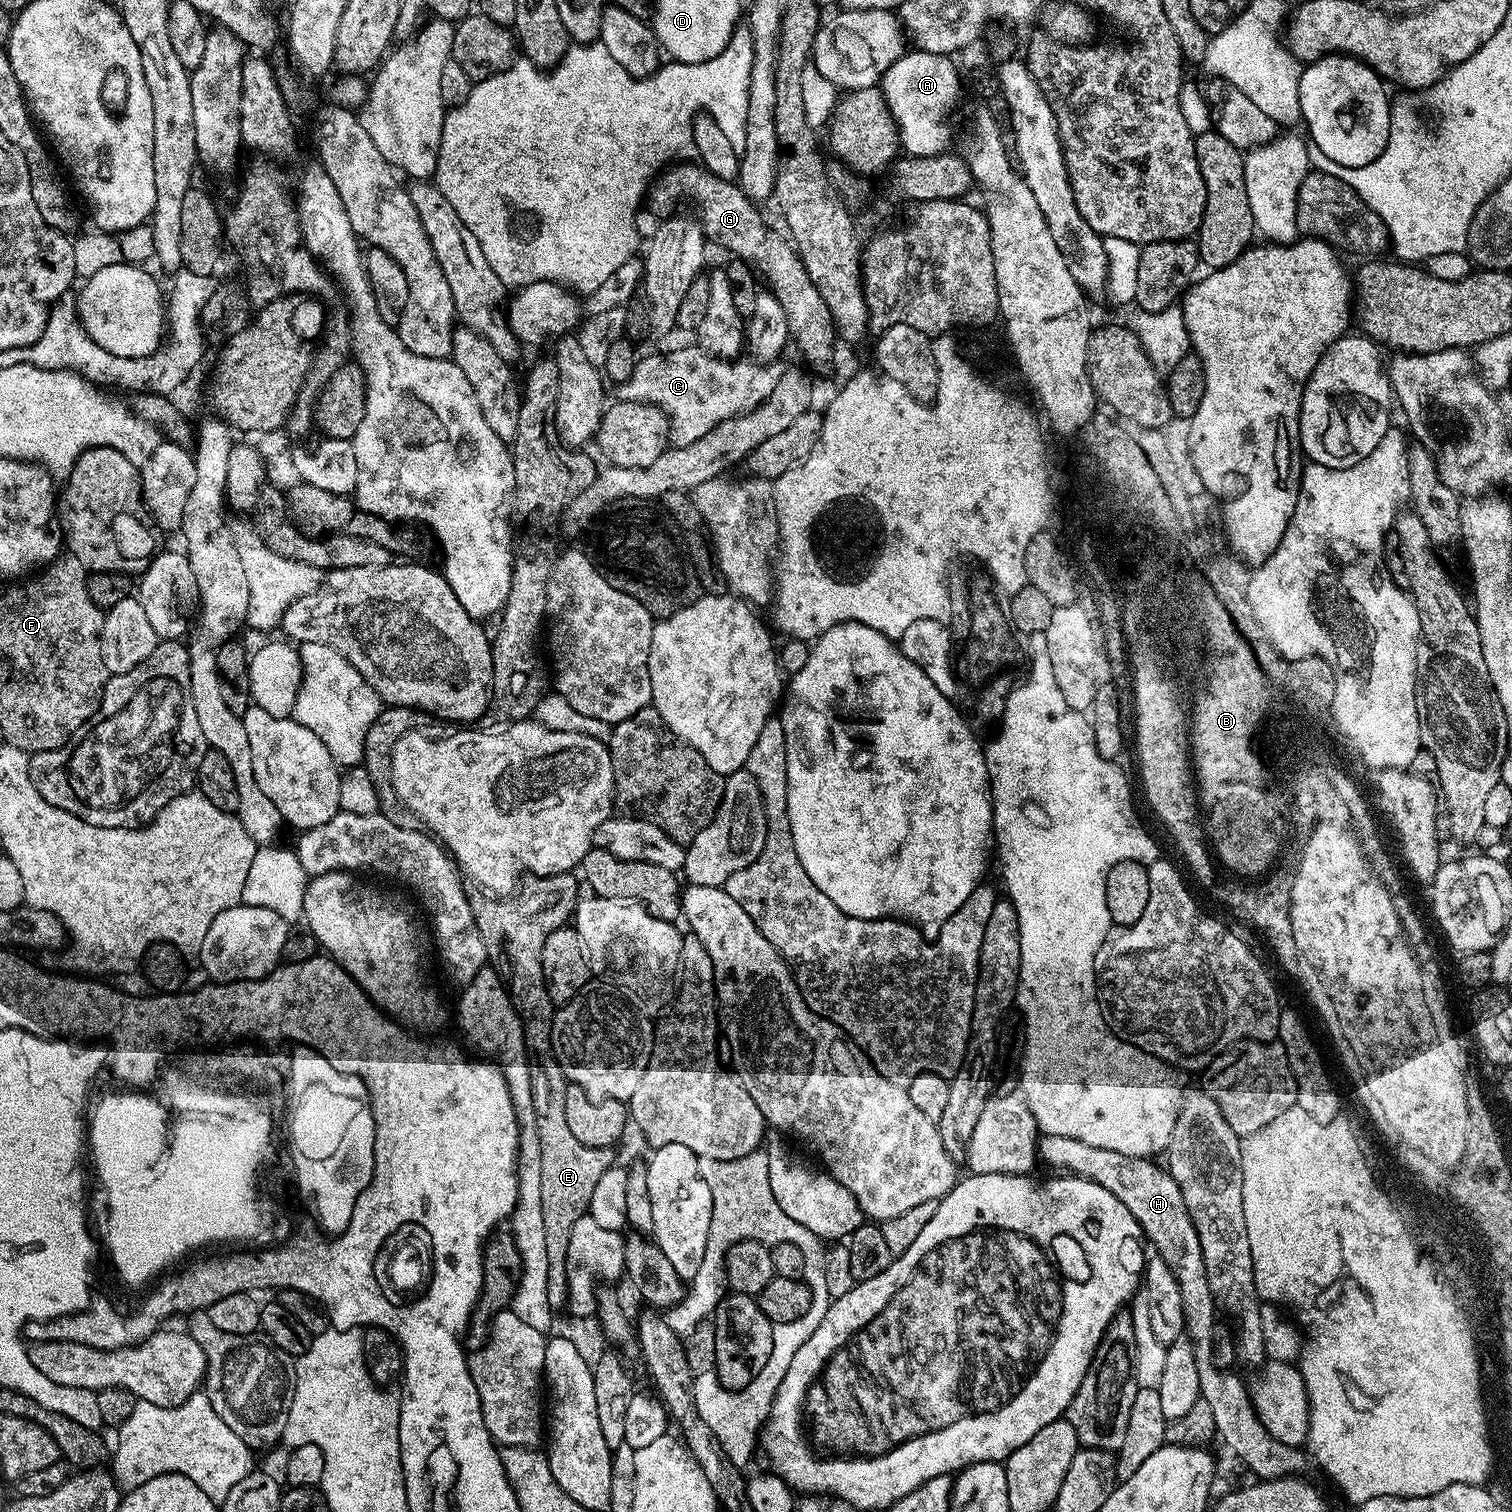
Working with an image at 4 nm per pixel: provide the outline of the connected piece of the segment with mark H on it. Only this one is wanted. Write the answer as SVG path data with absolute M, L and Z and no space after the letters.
M1104 1150L1104 1160L1112 1160L1112 1168L1120 1168L1120 1176L1112 1176L1112 1184L1106 1185L1106 1190L1110 1190L1114 1194L1114 1198L1118 1198L1118 1202L1122 1202L1122 1206L1126 1206L1126 1210L1130 1210L1130 1214L1134 1214L1134 1218L1140 1223L1140 1231L1146 1237L1147 1243L1153 1244L1155 1255L1162 1257L1170 1270L1174 1270L1174 1276L1178 1278L1178 1284L1182 1290L1182 1310L1184 1311L1184 1331L1187 1339L1193 1341L1195 1344L1204 1344L1204 1340L1212 1340L1218 1327L1218 1309L1212 1291L1210 1290L1210 1282L1206 1278L1206 1262L1202 1258L1202 1242L1198 1242L1198 1230L1194 1228L1194 1218L1190 1218L1190 1210L1186 1210L1186 1198L1182 1198L1182 1190L1178 1190L1178 1182L1174 1182L1172 1175L1168 1173L1167 1167L1156 1165L1157 1161L1152 1158L1145 1158L1142 1156L1127 1156L1126 1154L1118 1154L1114 1150Z

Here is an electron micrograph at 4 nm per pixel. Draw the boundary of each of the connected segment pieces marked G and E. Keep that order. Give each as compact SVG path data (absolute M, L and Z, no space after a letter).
M678 162L665 169L657 179L656 184L649 187L648 194L644 199L644 206L646 210L648 208L649 212L656 217L654 219L663 222L679 211L678 206L684 197L694 198L694 202L698 206L696 216L700 222L700 228L704 232L705 239L711 245L712 243L721 244L726 251L732 252L728 254L731 254L735 259L745 260L752 267L752 271L758 274L759 279L763 283L764 280L768 283L765 284L767 291L772 292L778 298L782 310L786 310L788 315L788 335L794 341L794 344L797 344L804 351L805 358L814 367L824 372L826 379L833 380L836 386L847 384L858 371L856 356L852 353L855 351L843 339L838 338L836 324L832 321L830 310L826 306L826 302L822 302L822 294L818 294L814 282L810 282L810 274L806 274L795 247L782 234L781 237L766 224L757 210L759 207L751 197L745 194L739 183L718 178L704 165L696 162Z
M540 1062L534 1066L534 1078L530 1078L530 1090L534 1094L534 1114L538 1126L538 1142L542 1146L542 1222L546 1226L546 1298L550 1300L553 1310L560 1310L568 1303L568 1287L566 1286L566 1246L570 1246L570 1233L574 1231L574 1222L588 1215L590 1198L594 1194L594 1185L598 1178L606 1174L616 1163L615 1151L612 1148L595 1148L582 1146L574 1134L570 1134L570 1126L566 1126L566 1110L564 1109L564 1090L566 1081L564 1068L559 1062Z

